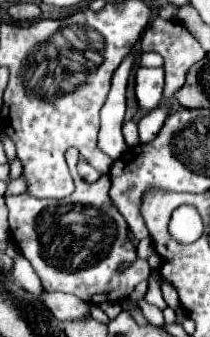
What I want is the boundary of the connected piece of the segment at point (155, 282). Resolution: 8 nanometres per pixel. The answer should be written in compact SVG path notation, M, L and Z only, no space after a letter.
M150 277L148 279L148 291L146 291L146 297L144 297L148 303L164 309L166 303L162 299L162 291L160 291L160 279L158 277Z

